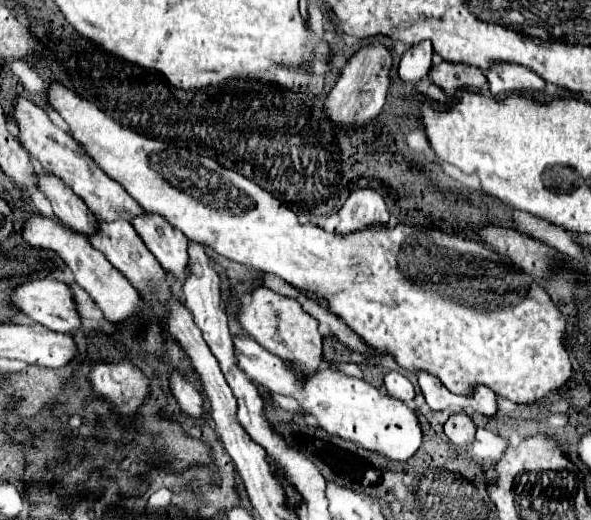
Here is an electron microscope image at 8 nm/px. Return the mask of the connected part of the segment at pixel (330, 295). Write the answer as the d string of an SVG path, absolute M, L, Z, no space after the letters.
M55 83L49 87L49 101L67 121L73 139L105 173L109 173L109 177L119 181L147 213L161 215L189 241L207 245L215 253L241 265L271 271L293 287L323 297L329 309L359 333L369 347L391 355L399 367L435 375L453 393L461 395L471 395L475 387L485 385L499 397L519 405L541 401L549 393L557 393L569 385L573 367L565 345L567 321L563 313L535 279L523 269L503 261L483 243L467 235L453 235L437 227L415 223L397 223L393 227L375 223L347 235L329 233L315 223L299 223L293 211L243 175L223 169L205 155L121 127L97 109L97 105L77 97L63 85Z

